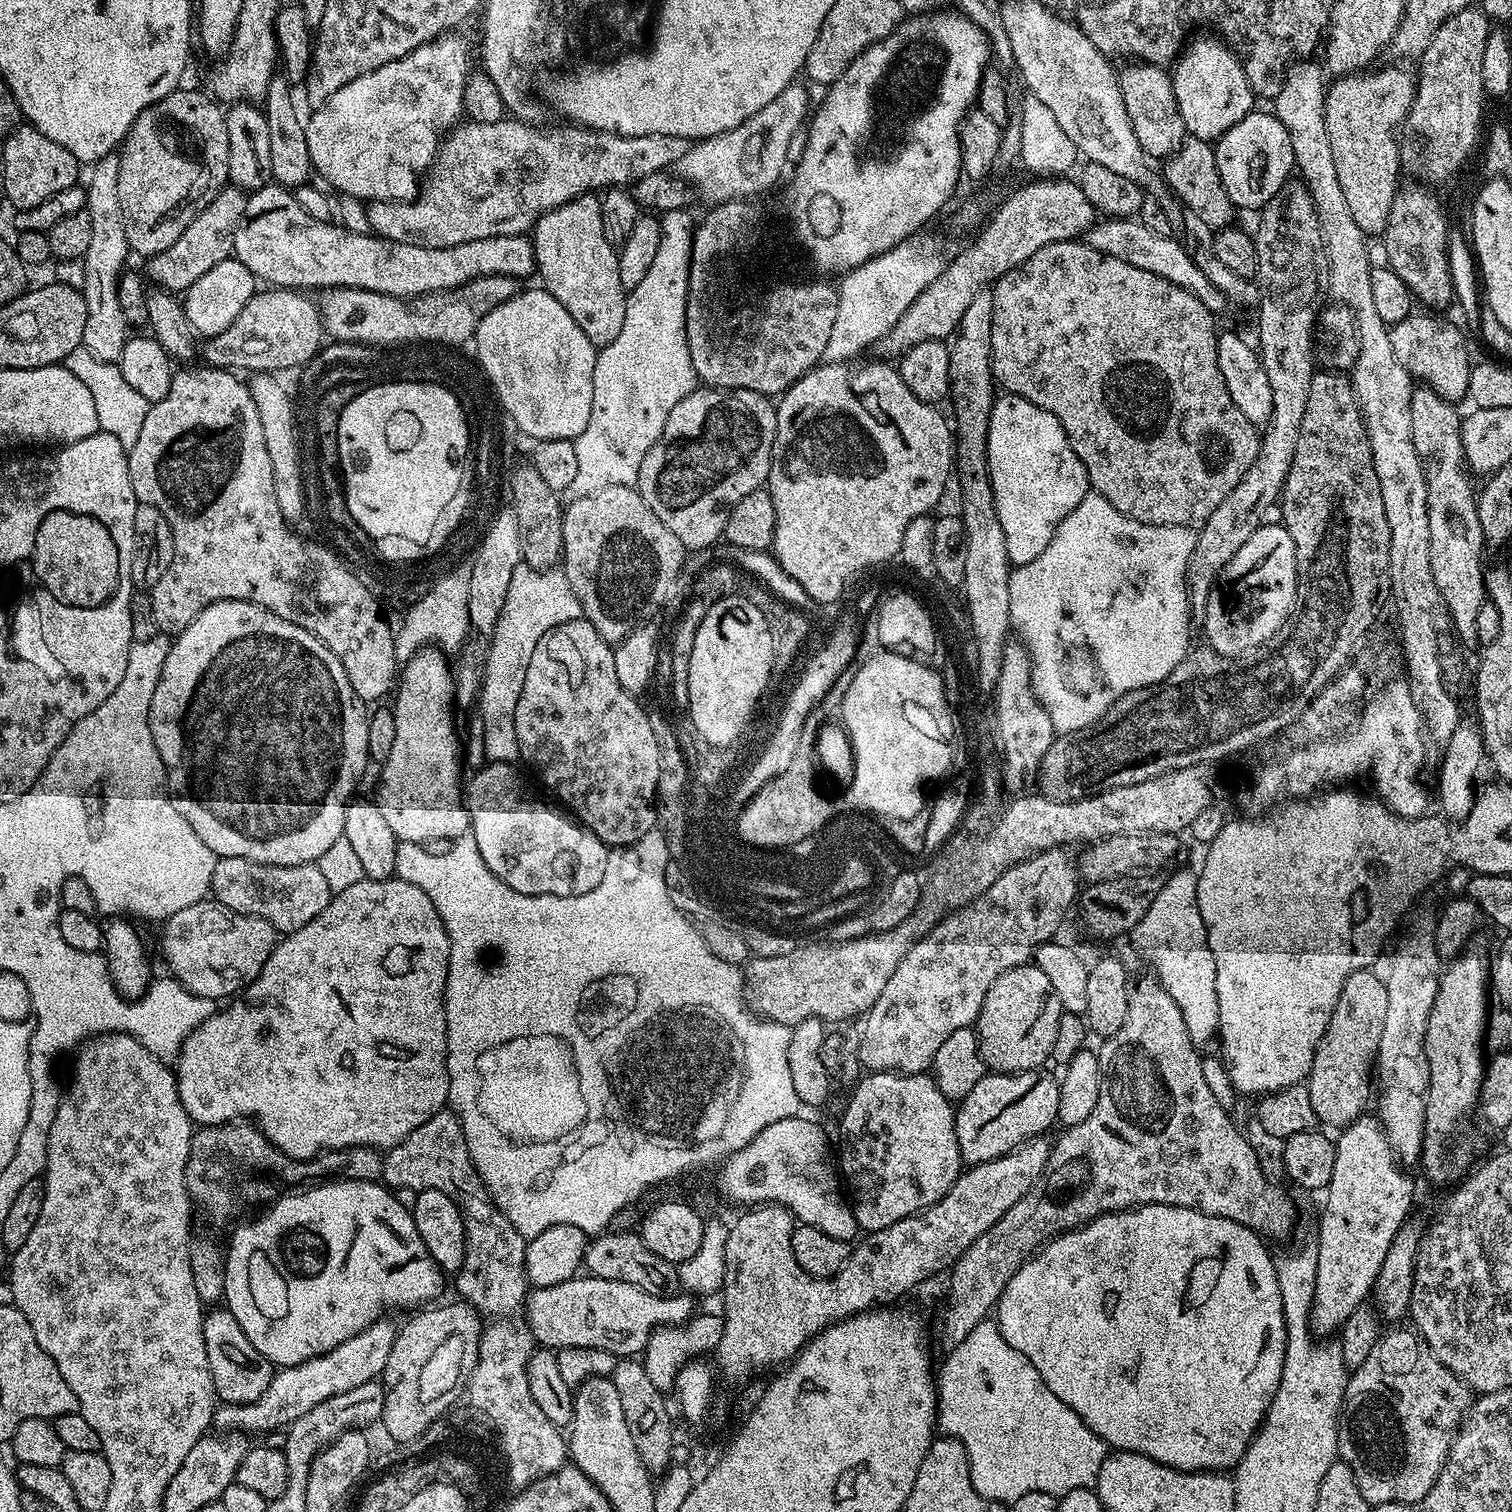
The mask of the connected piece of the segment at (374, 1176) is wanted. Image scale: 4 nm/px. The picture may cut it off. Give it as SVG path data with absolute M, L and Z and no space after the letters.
M233 1122L230 1124L209 1124L200 1126L192 1133L192 1149L186 1162L186 1190L193 1205L200 1208L216 1224L239 1221L243 1212L251 1208L268 1206L277 1199L276 1180L292 1186L304 1186L309 1182L331 1182L337 1178L357 1180L358 1182L379 1181L384 1175L384 1156L375 1148L333 1148L321 1152L310 1160L292 1160L261 1134L259 1127L252 1122Z

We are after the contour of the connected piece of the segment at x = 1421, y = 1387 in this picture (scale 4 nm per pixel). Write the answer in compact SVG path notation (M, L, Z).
M1396 1330L1388 1335L1385 1333L1377 1341L1370 1356L1357 1369L1351 1371L1349 1375L1347 1386L1344 1388L1343 1406L1340 1408L1338 1442L1336 1443L1339 1459L1348 1464L1353 1472L1354 1482L1357 1483L1362 1498L1365 1499L1369 1506L1385 1504L1386 1502L1402 1502L1403 1504L1416 1506L1426 1498L1426 1494L1434 1486L1438 1474L1444 1469L1452 1439L1456 1437L1456 1430L1463 1423L1463 1419L1471 1407L1472 1397L1470 1398L1470 1395L1472 1395L1472 1392L1468 1385L1463 1380L1457 1379L1448 1367L1444 1367L1438 1362L1433 1352L1429 1350L1428 1345L1415 1331Z

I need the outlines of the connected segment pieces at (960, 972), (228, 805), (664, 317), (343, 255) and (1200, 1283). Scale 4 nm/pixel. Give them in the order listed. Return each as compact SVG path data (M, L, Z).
M1052 848L1048 852L1039 852L1037 856L1031 856L1029 860L1024 860L1018 866L1006 870L1006 874L1002 874L1002 878L998 878L998 882L994 882L994 886L986 889L979 898L970 901L965 908L960 908L957 912L948 913L943 920L936 923L934 930L930 930L930 934L921 938L912 947L910 954L906 954L906 958L902 958L902 962L898 962L898 970L894 970L894 974L890 974L890 982L886 982L886 987L883 988L878 1002L874 1002L874 1006L870 1006L870 1010L863 1017L864 1028L859 1029L860 1063L869 1073L900 1072L903 1076L919 1076L927 1073L934 1062L934 1054L938 1054L942 1042L946 1042L946 1038L950 1038L950 1034L954 1034L954 1030L971 1028L975 1025L978 1014L982 1010L982 998L986 998L986 990L990 990L990 986L994 986L994 978L1006 974L1006 970L1029 963L1033 959L1036 948L1049 943L1055 937L1052 935L1059 930L1064 915L1071 908L1073 911L1078 900L1078 887L1076 888L1076 884L1078 885L1078 864L1073 857L1071 860L1066 853L1064 848Z
M223 600L208 604L206 610L186 626L179 636L171 641L166 662L162 666L162 674L158 678L158 686L152 695L148 721L150 734L154 738L154 746L158 746L158 754L164 763L166 787L186 822L194 826L194 834L206 842L208 849L216 855L237 856L253 860L259 864L274 866L298 866L319 861L337 843L341 843L346 822L346 810L350 801L357 795L356 783L370 768L368 747L366 746L366 730L370 715L365 701L354 694L354 686L350 686L350 678L346 678L346 670L342 670L342 662L314 634L310 634L302 626L294 622L286 622L278 618L270 610L245 600Z
M665 212L659 217L662 238L658 238L658 251L654 262L650 262L650 270L646 270L646 278L642 278L642 282L638 282L638 286L627 293L626 323L622 325L622 334L618 334L612 344L597 351L590 422L586 422L586 430L582 430L582 434L574 441L578 450L578 474L570 489L573 497L606 490L606 486L635 488L642 458L646 458L650 446L658 442L666 426L666 418L670 418L670 410L674 410L682 398L698 387L686 342L686 306L694 231L694 219L689 212Z
M275 182L266 185L265 188L259 188L259 190L248 196L244 217L236 231L232 250L235 259L243 262L255 274L257 281L264 283L265 280L265 285L275 286L277 288L291 288L293 290L312 290L308 288L320 288L319 290L330 288L361 288L362 290L370 290L371 292L386 294L387 296L403 296L407 298L409 296L424 296L428 292L445 292L447 288L457 288L479 276L515 276L517 278L523 278L523 276L533 275L536 272L534 246L527 235L482 238L478 242L462 242L458 246L450 246L449 248L427 248L426 246L403 244L402 242L386 240L384 237L375 234L364 235L362 233L354 233L336 222L318 222L318 218L310 218L310 214L306 214L306 210L302 210L302 206L298 206L295 195L289 189L281 188Z
M1144 1204L1140 1208L1129 1208L1127 1212L1108 1212L1105 1216L1099 1216L1097 1220L1088 1221L1082 1228L1075 1228L1072 1232L1063 1232L1061 1236L1055 1236L1035 1256L1025 1260L1024 1265L1014 1273L1008 1285L1004 1287L1004 1292L994 1309L994 1319L1000 1328L1002 1338L1006 1338L1006 1342L1010 1342L1010 1346L1014 1346L1014 1350L1018 1350L1018 1354L1022 1354L1028 1359L1030 1366L1034 1366L1034 1370L1038 1370L1042 1382L1046 1382L1046 1386L1050 1386L1050 1390L1054 1390L1054 1394L1058 1394L1058 1398L1062 1398L1062 1402L1066 1402L1066 1406L1070 1406L1070 1410L1074 1410L1074 1414L1078 1414L1078 1418L1082 1418L1082 1422L1086 1422L1086 1426L1090 1426L1090 1430L1094 1430L1094 1434L1098 1434L1098 1438L1102 1438L1109 1449L1142 1454L1154 1462L1177 1468L1180 1472L1232 1470L1242 1458L1242 1454L1246 1454L1249 1442L1264 1422L1264 1415L1268 1412L1270 1402L1278 1390L1278 1382L1286 1354L1288 1335L1286 1334L1284 1311L1282 1310L1282 1294L1278 1290L1276 1260L1268 1253L1267 1246L1269 1247L1260 1233L1255 1232L1252 1228L1242 1226L1238 1222L1230 1222L1230 1218L1218 1218L1189 1208L1166 1206L1165 1204Z

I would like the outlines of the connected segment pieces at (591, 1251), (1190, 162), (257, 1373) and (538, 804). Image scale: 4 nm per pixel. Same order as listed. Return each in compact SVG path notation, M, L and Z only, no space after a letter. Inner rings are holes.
M612 1231L593 1235L588 1241L588 1249L584 1251L583 1267L591 1275L614 1282L630 1282L630 1286L638 1286L638 1290L646 1290L646 1294L677 1295L681 1287L677 1265L666 1262L666 1258L658 1258L658 1254L654 1254L654 1250L647 1248L643 1238L635 1231Z
M1188 136L1180 144L1172 156L1167 157L1162 177L1165 185L1177 196L1179 203L1189 212L1192 211L1206 227L1211 230L1219 230L1229 227L1232 220L1238 215L1235 204L1230 202L1226 190L1222 186L1222 178L1218 174L1218 162L1216 161L1215 147L1207 140L1199 140Z
M217 1307L205 1315L204 1341L217 1397L225 1404L249 1404L260 1400L266 1386L270 1386L274 1365L262 1353L254 1350L250 1338L246 1338L242 1326L238 1326L234 1314L230 1314L227 1307Z
M511 764L483 765L485 768L466 784L466 803L470 834L474 842L478 842L478 854L482 854L482 862L499 880L506 882L512 890L520 894L554 894L555 896L581 896L598 882L602 882L602 874L606 874L606 858L610 848L584 827L579 820L559 807L551 808L540 800L535 800L528 793L524 780L520 777L519 767Z

